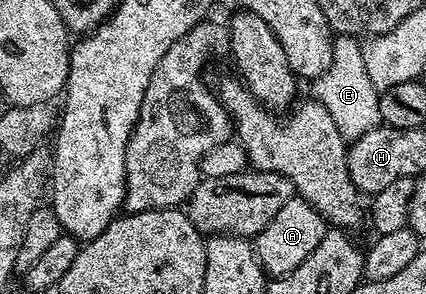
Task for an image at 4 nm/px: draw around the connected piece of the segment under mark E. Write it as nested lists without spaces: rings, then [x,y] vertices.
[[[337,35],[333,41],[331,65],[318,79],[312,80],[312,98],[331,113],[331,121],[335,121],[335,129],[346,141],[363,137],[371,129],[381,123],[379,113],[379,92],[371,85],[371,77],[367,77],[367,68],[363,62],[361,43],[352,35]]]

